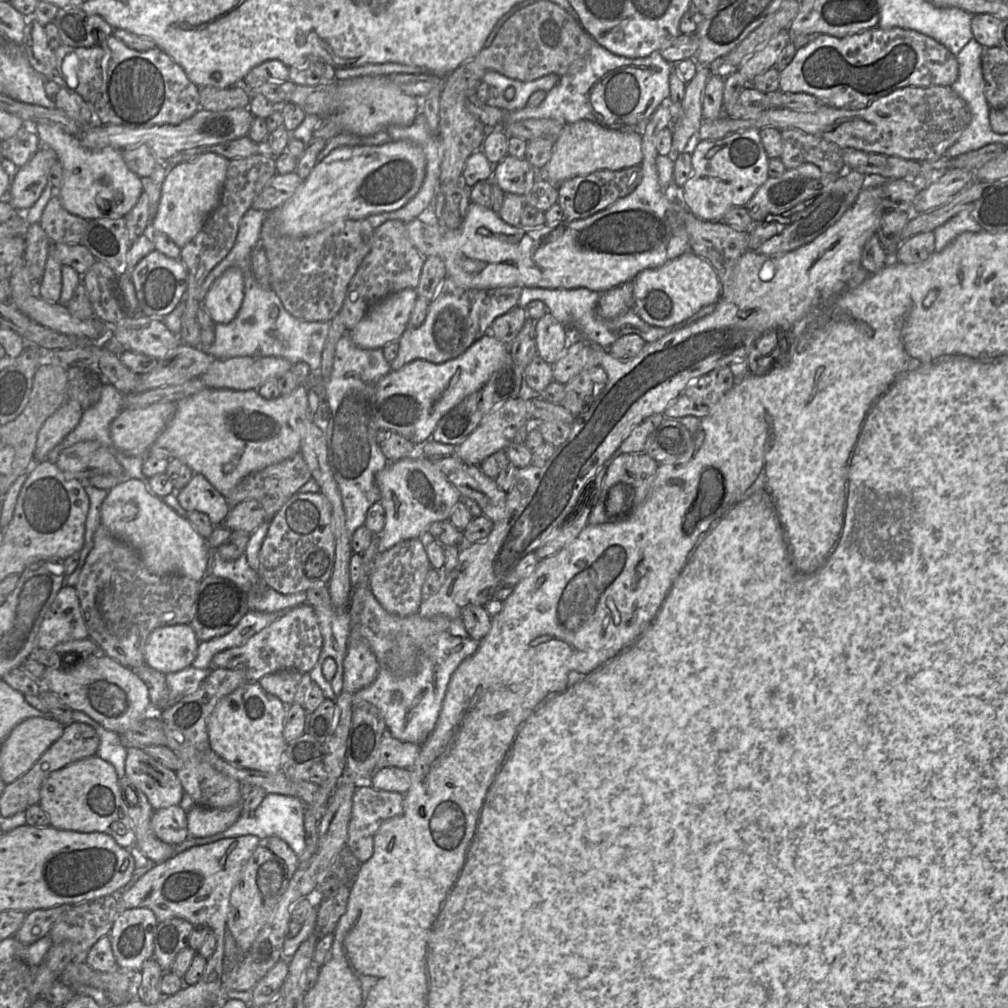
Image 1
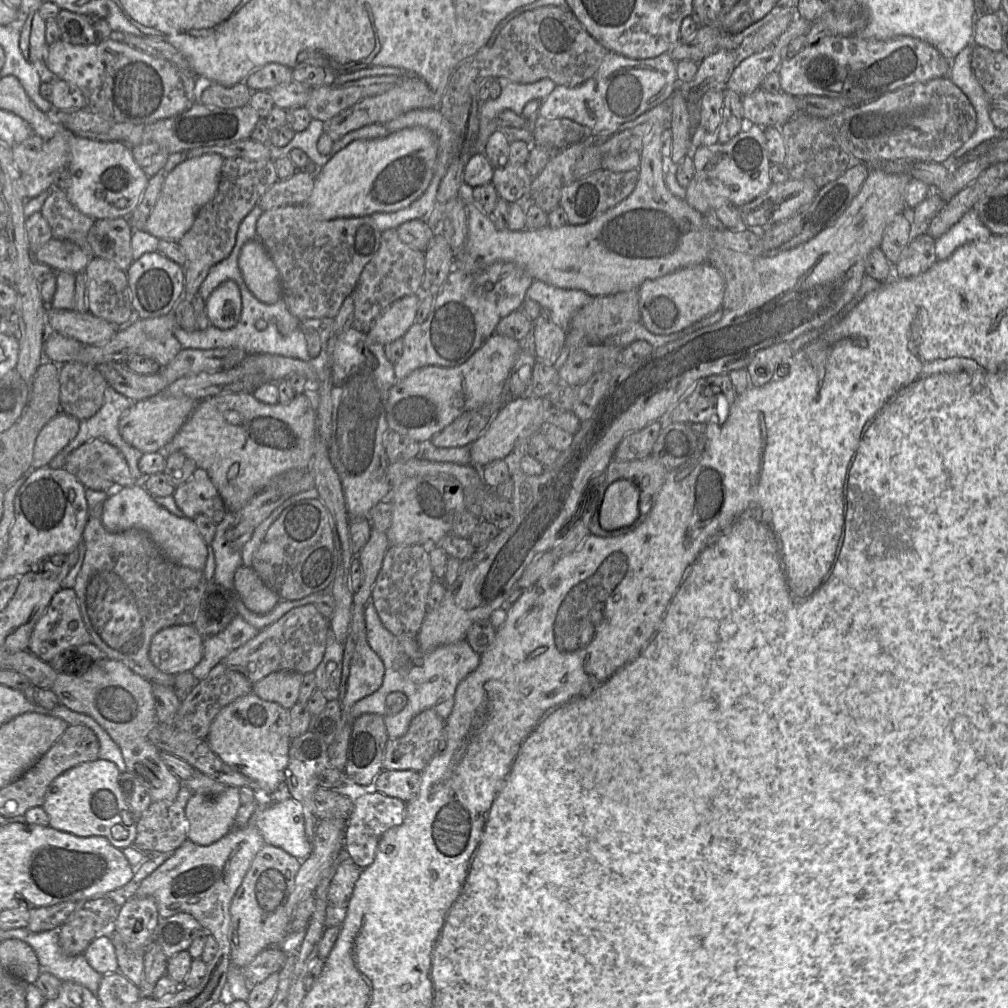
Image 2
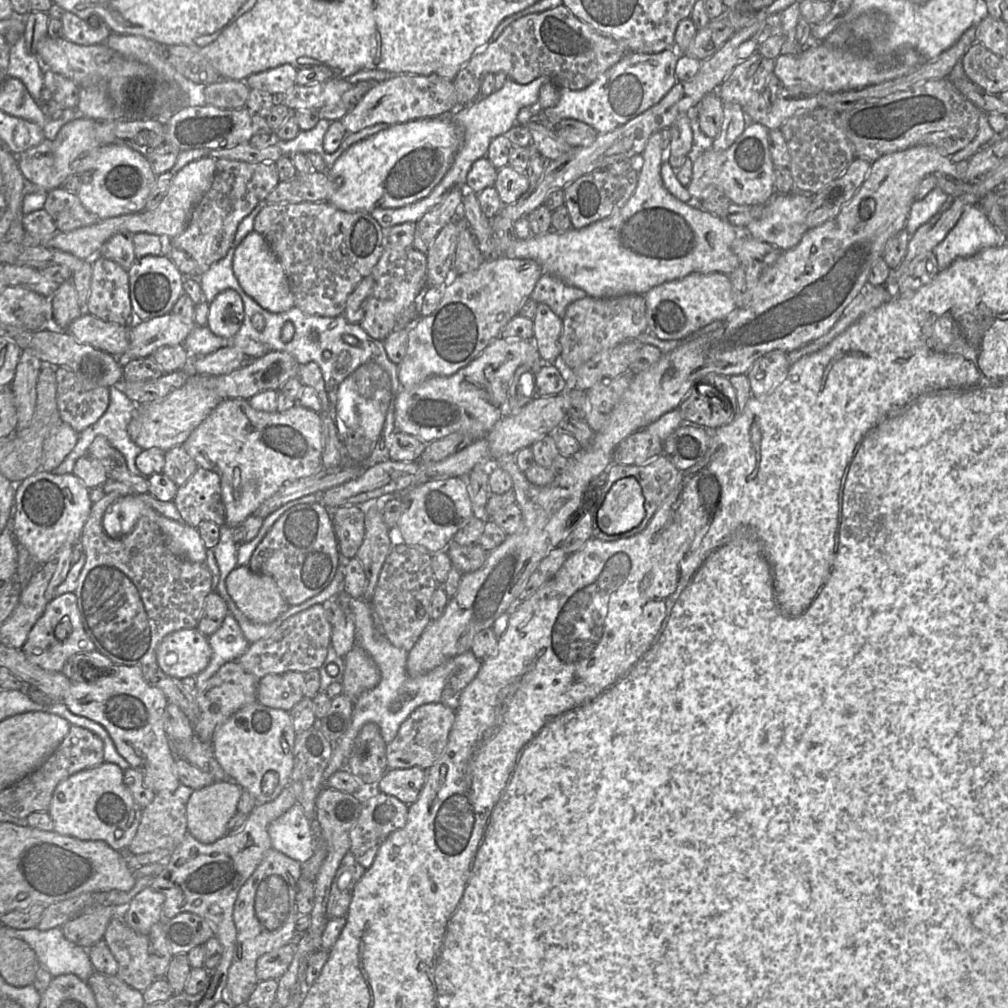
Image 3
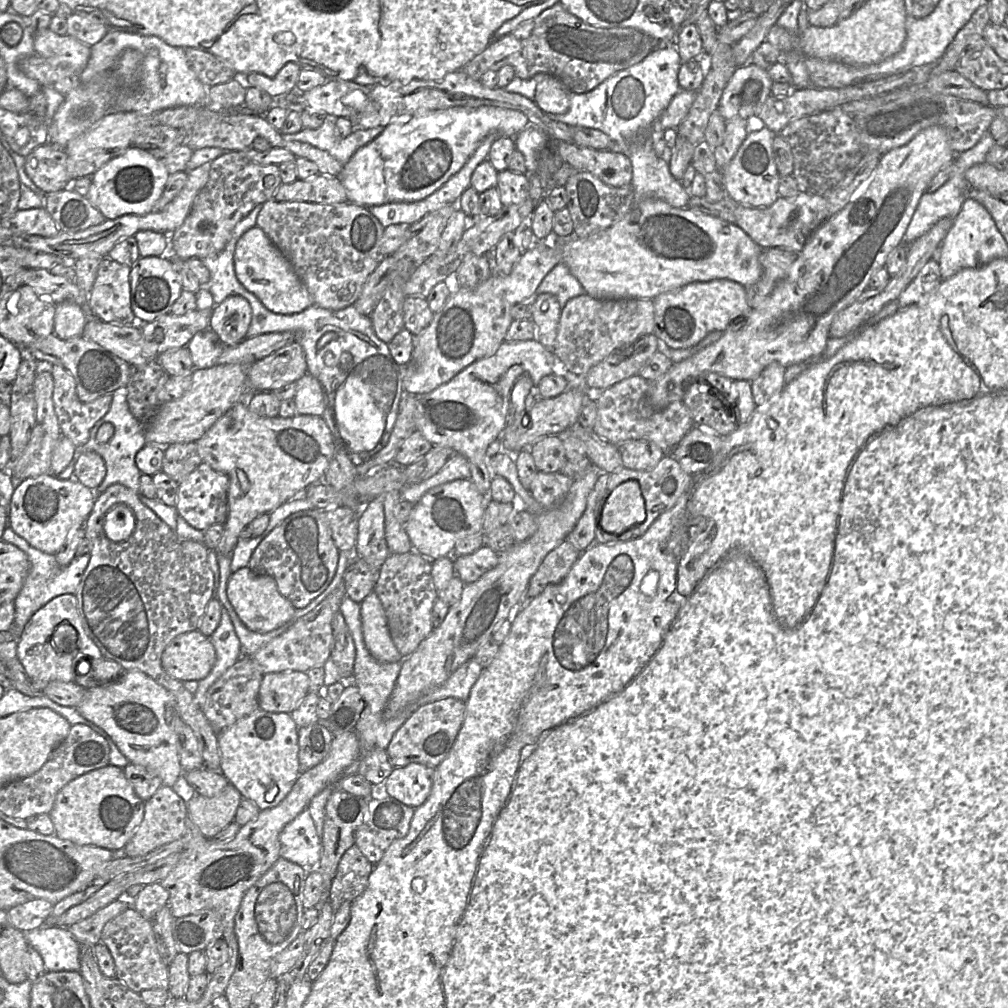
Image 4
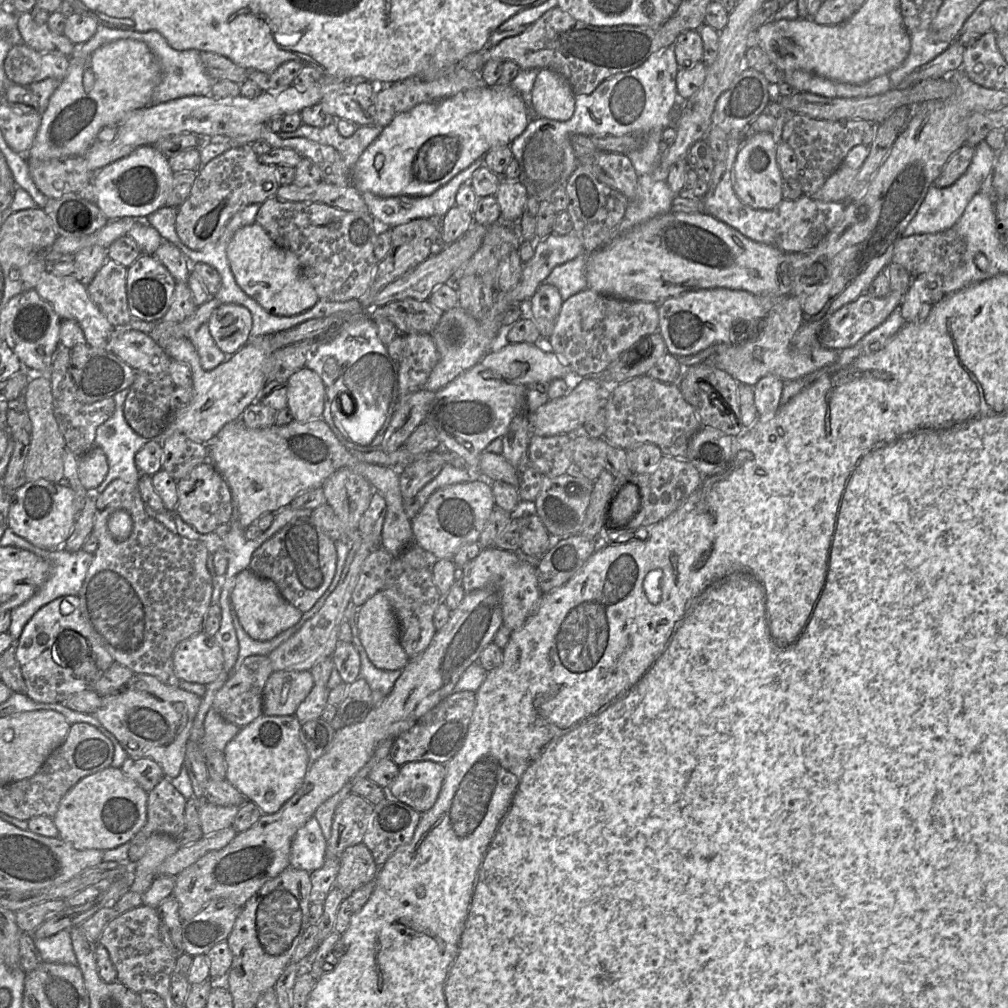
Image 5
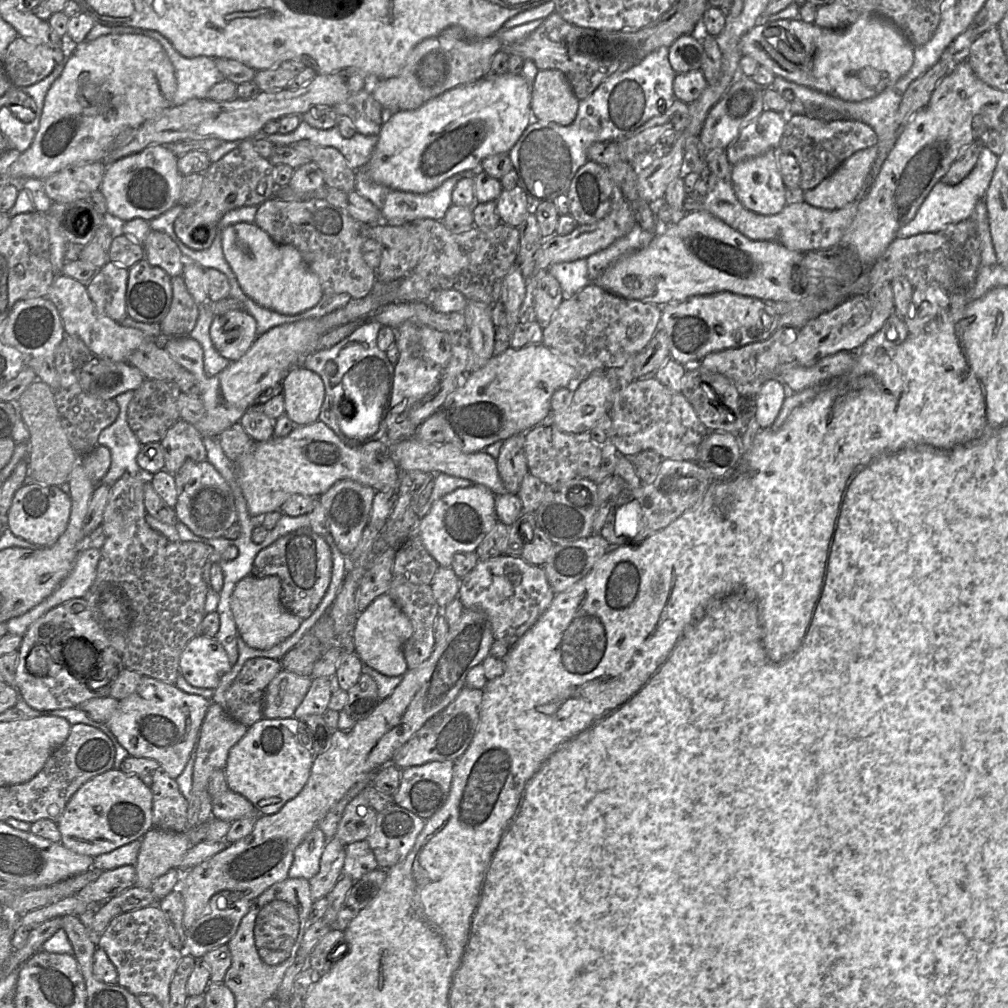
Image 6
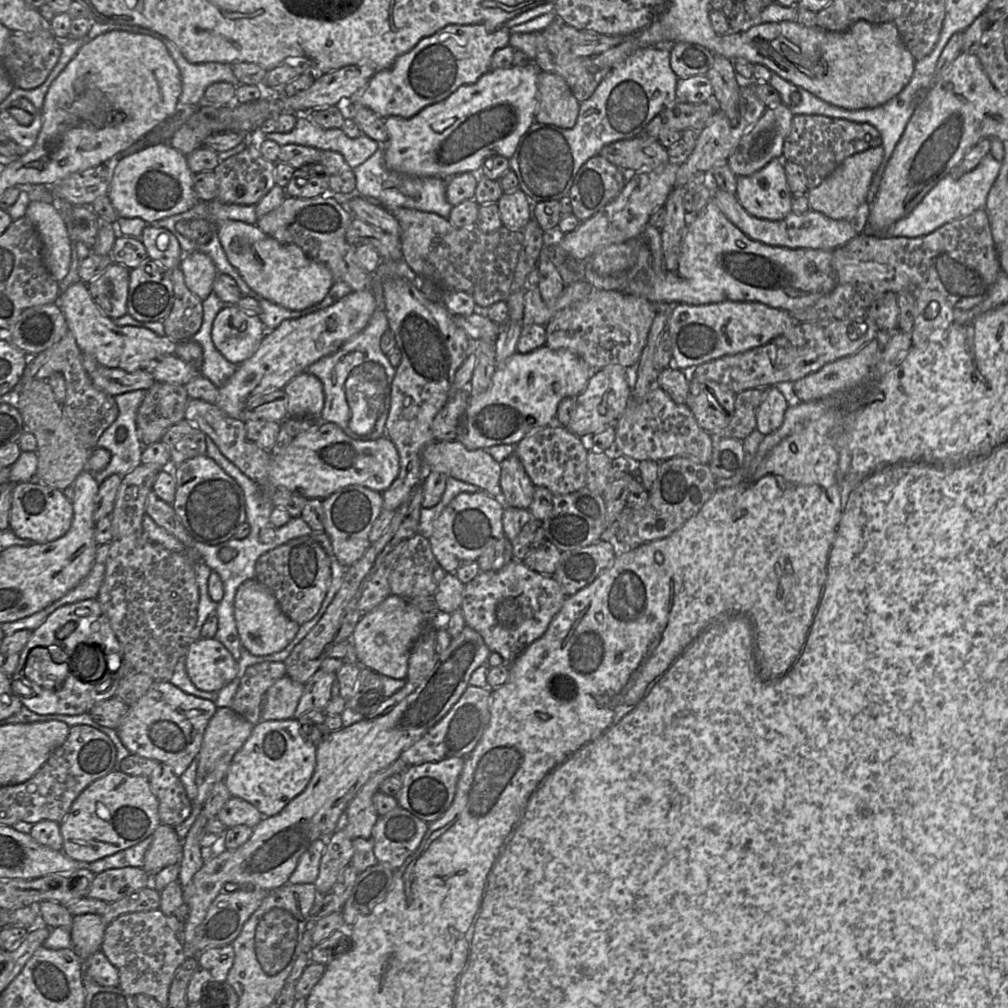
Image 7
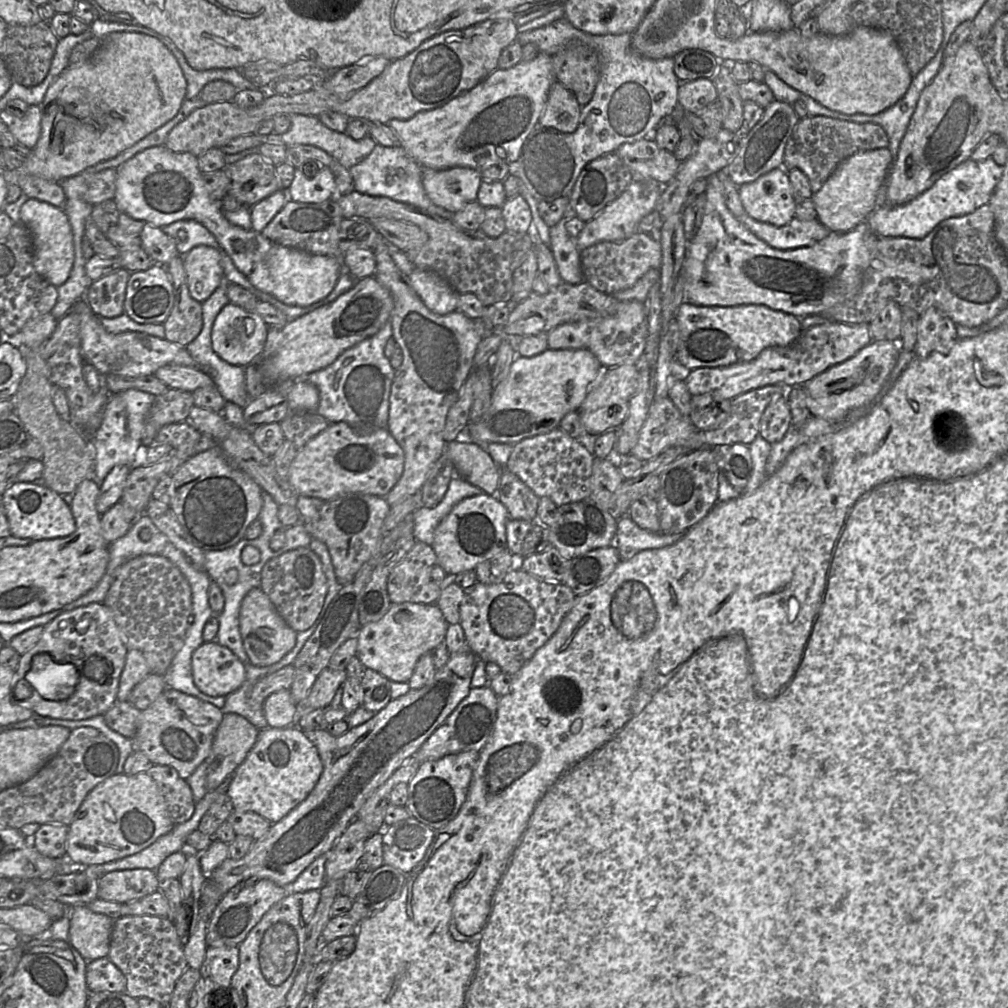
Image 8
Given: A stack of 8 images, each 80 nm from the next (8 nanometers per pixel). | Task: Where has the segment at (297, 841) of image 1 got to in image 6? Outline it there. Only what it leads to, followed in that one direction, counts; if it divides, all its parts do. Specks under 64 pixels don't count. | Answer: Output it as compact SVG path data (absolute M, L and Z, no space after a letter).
M319 826L313 828L294 851L288 877L310 880L320 870L320 859L328 839Z

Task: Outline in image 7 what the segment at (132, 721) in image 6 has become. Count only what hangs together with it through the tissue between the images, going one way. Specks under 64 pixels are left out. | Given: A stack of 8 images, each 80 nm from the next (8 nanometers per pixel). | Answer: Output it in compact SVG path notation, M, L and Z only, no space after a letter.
M155 680L148 691L130 705L116 731L130 754L167 764L180 777L199 754L205 729L217 708L214 702L188 694L170 681Z

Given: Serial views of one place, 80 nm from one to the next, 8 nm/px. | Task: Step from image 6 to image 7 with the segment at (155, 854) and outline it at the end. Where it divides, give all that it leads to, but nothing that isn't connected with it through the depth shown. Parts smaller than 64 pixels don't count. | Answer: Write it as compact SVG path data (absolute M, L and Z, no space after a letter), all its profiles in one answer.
M160 825L151 835L152 842L145 852L143 869L154 876L164 867L180 864L183 857L183 840L175 829Z

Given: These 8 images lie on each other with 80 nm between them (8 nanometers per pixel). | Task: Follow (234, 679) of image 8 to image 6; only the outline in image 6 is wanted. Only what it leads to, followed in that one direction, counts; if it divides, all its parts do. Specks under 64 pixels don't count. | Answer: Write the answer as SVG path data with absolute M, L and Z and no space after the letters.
M201 633L187 643L179 661L179 672L189 684L213 690L232 667L217 639Z

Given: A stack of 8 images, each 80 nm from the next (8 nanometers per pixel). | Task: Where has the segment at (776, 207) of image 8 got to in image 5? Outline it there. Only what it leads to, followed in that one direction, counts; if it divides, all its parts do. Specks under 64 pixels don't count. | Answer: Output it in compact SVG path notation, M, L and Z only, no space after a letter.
M760 132L746 138L741 145L733 168L732 184L737 197L753 209L771 210L782 200L783 178L776 160L778 136Z

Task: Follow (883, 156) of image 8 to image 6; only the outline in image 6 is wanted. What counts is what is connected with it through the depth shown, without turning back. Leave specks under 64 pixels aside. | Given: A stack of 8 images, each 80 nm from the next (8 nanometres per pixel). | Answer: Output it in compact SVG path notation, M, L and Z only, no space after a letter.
M876 145L855 152L818 186L805 191L805 202L826 210L841 209L854 202L877 156Z

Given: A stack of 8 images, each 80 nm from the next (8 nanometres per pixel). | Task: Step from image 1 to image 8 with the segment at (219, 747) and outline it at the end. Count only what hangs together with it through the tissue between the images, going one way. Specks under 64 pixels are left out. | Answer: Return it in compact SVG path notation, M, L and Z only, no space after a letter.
M297 726L259 729L245 760L231 775L227 787L233 809L255 812L276 823L300 804L317 784L323 765L316 746Z

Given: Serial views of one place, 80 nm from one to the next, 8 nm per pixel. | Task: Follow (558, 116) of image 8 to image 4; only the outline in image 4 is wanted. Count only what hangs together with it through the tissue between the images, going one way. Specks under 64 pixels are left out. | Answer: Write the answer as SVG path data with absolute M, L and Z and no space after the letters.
M544 75L536 86L534 102L546 114L564 114L570 106L570 92L558 78Z

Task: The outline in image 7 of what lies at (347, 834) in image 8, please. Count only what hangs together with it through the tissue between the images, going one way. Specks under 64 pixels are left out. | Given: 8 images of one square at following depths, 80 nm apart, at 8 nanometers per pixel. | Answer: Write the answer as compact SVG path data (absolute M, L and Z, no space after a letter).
M338 828L328 839L320 861L319 874L314 882L318 894L328 894L339 880L354 854L352 839Z

